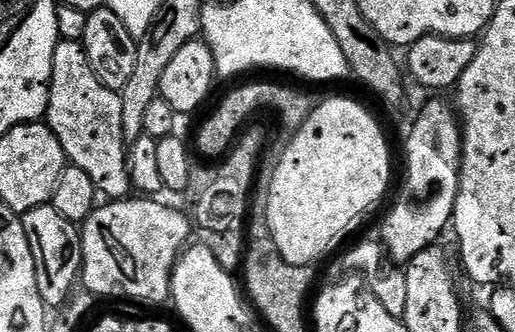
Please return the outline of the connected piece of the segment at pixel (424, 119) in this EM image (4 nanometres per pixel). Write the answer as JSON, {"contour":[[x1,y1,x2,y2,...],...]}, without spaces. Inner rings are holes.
{"contour":[[433,100,428,103,425,110,419,111,416,123,408,134,408,143,404,150,408,153,408,175,404,178,404,187,384,222,383,245,386,247,386,254,393,263,407,264,411,258,418,256,429,246,437,241,436,237,445,229,449,229,454,204,458,200,458,184,460,183,460,160,464,148,462,137,462,123,457,111,451,105]]}

